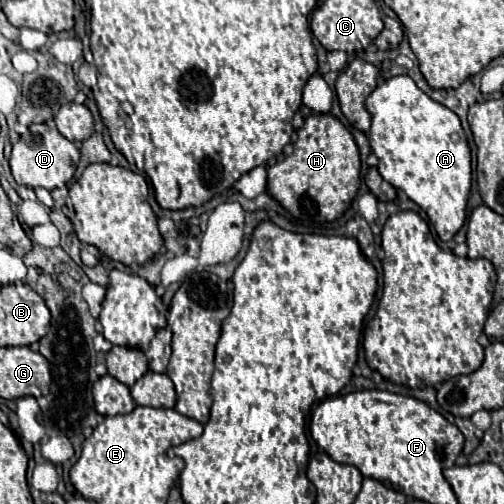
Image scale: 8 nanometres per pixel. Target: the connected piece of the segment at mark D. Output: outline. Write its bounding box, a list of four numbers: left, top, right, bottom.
[10,124,80,190]

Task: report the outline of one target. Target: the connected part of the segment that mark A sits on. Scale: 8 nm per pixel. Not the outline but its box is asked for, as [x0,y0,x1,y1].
[366,76,472,242]

